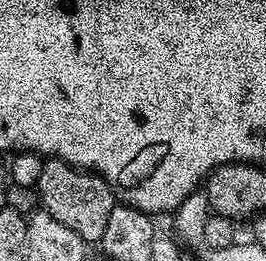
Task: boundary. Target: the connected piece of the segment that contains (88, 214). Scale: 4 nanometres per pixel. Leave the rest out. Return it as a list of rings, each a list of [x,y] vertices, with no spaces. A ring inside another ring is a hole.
[[[47,158],[41,168],[41,180],[37,187],[42,209],[53,216],[53,220],[61,220],[65,228],[73,228],[77,236],[81,236],[84,244],[102,243],[105,236],[105,223],[109,220],[109,212],[117,205],[111,186],[90,170],[79,170],[59,158]]]

